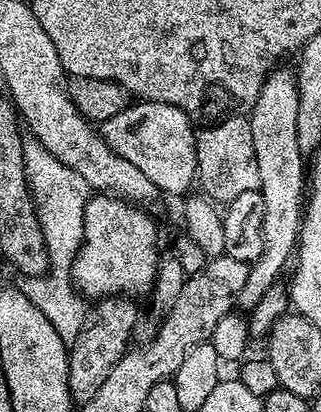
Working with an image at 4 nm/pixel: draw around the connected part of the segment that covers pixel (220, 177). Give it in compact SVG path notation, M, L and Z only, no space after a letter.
M237 115L202 127L197 133L197 166L202 189L219 202L232 201L235 195L258 187L257 166L254 164L254 141L248 117Z

